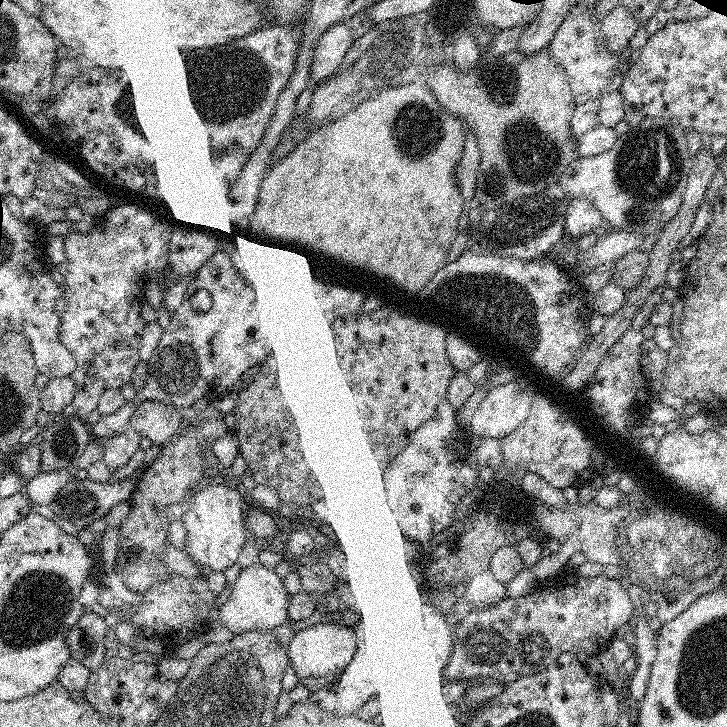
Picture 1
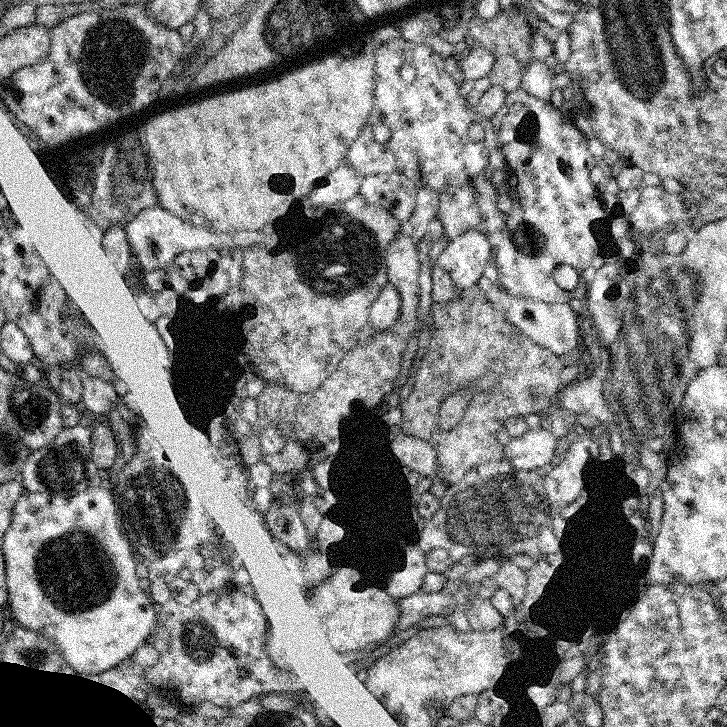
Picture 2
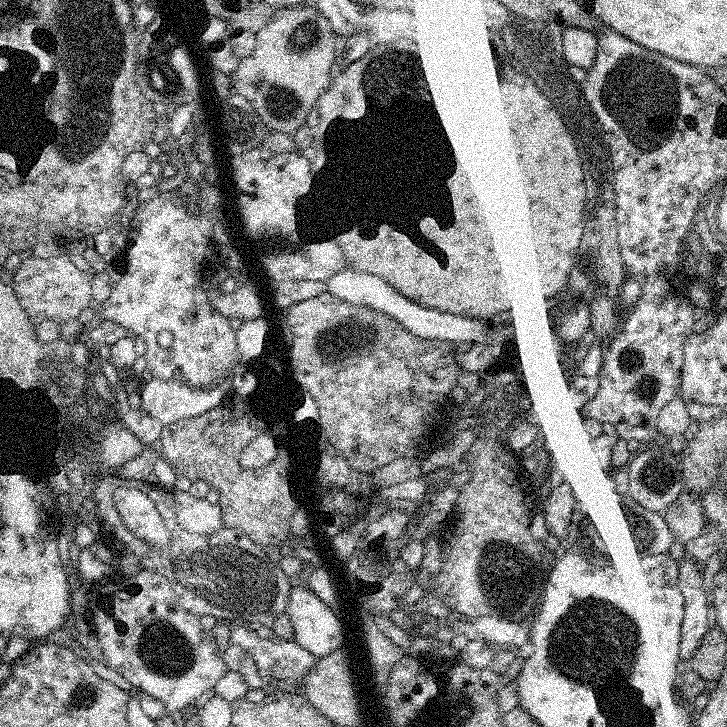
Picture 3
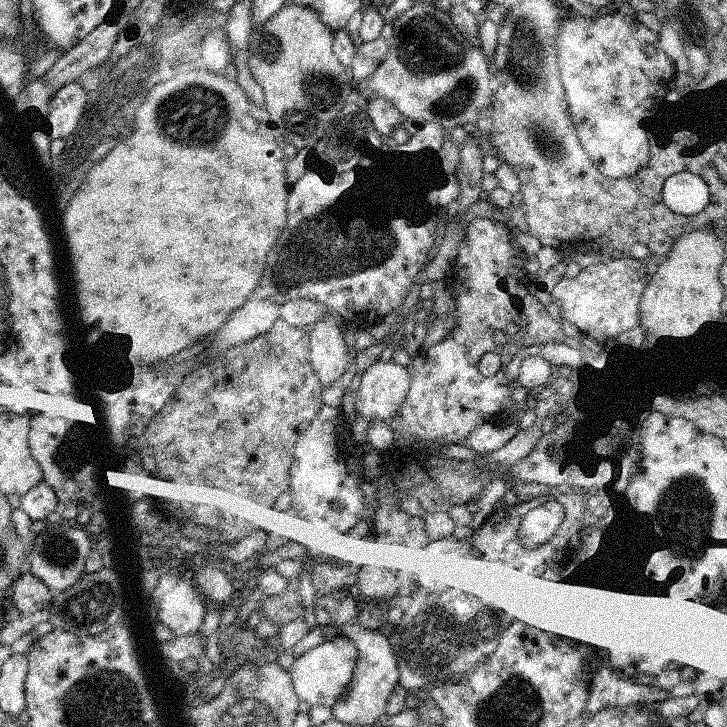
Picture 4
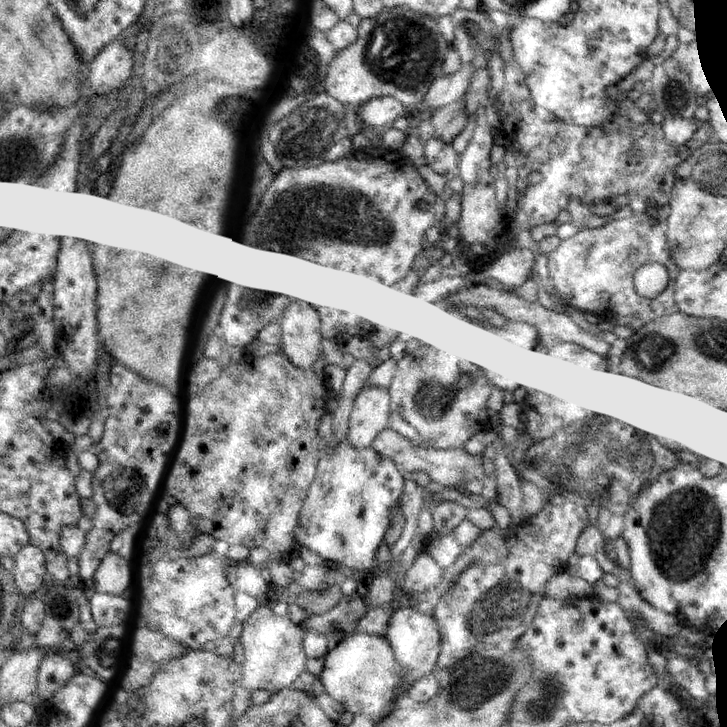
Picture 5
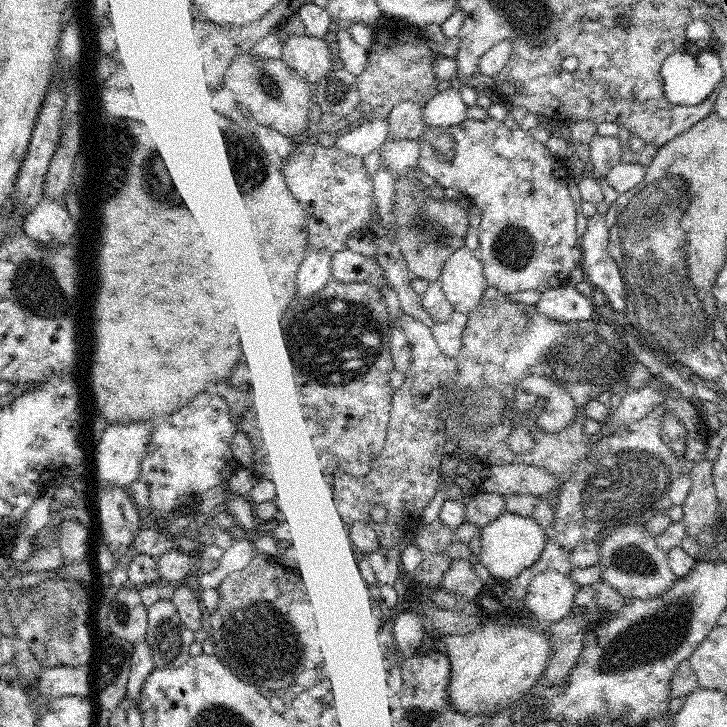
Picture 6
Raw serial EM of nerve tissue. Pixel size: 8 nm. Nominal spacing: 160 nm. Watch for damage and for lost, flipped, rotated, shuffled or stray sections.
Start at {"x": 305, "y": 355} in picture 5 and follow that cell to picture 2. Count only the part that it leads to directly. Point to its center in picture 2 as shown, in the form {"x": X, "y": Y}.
{"x": 367, "y": 374}

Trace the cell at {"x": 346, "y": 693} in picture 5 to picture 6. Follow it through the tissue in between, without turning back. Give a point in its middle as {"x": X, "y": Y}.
{"x": 514, "y": 543}

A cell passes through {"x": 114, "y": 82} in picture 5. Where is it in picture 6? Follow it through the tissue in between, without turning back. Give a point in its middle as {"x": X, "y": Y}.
{"x": 50, "y": 224}

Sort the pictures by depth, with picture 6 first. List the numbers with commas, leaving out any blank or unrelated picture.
6, 2, 3, 4, 1, 5

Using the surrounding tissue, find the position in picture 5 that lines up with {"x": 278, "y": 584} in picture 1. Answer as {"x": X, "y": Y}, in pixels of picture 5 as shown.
{"x": 284, "y": 627}

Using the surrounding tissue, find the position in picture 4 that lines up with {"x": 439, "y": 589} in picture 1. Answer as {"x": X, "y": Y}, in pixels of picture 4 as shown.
{"x": 373, "y": 602}

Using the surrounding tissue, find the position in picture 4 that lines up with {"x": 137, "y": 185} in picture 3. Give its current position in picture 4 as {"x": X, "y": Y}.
{"x": 505, "y": 200}

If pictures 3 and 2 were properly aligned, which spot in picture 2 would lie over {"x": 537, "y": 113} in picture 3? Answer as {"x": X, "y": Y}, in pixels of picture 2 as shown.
{"x": 223, "y": 69}

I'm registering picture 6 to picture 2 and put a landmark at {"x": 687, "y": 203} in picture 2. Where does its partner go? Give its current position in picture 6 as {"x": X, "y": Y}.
{"x": 636, "y": 131}

